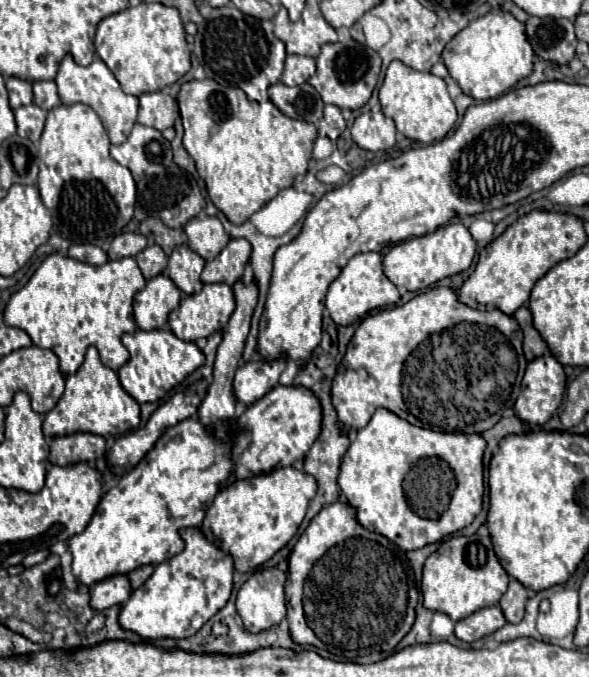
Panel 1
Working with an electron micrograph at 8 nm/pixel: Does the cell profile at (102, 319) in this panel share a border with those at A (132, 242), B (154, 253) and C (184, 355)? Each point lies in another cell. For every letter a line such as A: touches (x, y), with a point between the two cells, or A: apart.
A: touches (121, 257)
B: touches (139, 268)
C: touches (125, 347)

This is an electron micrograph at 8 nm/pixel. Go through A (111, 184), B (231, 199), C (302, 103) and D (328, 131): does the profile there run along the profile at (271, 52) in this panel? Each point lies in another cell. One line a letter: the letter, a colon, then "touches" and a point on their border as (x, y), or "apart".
A: apart
B: touches (230, 86)
C: touches (267, 89)
D: apart

